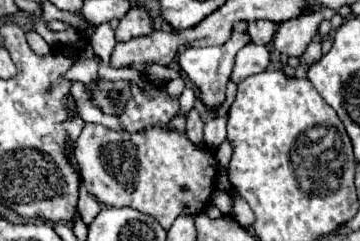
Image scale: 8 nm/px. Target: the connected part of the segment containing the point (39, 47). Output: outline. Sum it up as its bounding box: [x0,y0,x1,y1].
[27,31,51,55]

